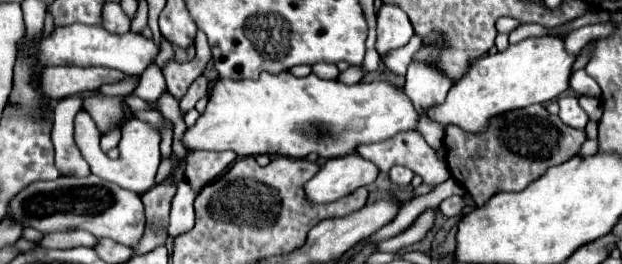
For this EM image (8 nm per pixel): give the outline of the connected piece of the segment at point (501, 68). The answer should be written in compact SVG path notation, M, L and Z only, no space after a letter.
M529 37L515 45L509 45L503 53L479 57L469 73L453 85L443 105L433 107L427 115L443 125L455 123L469 133L479 133L487 127L489 119L535 103L545 103L559 97L569 87L571 67L577 55L565 49L565 41L559 37Z

